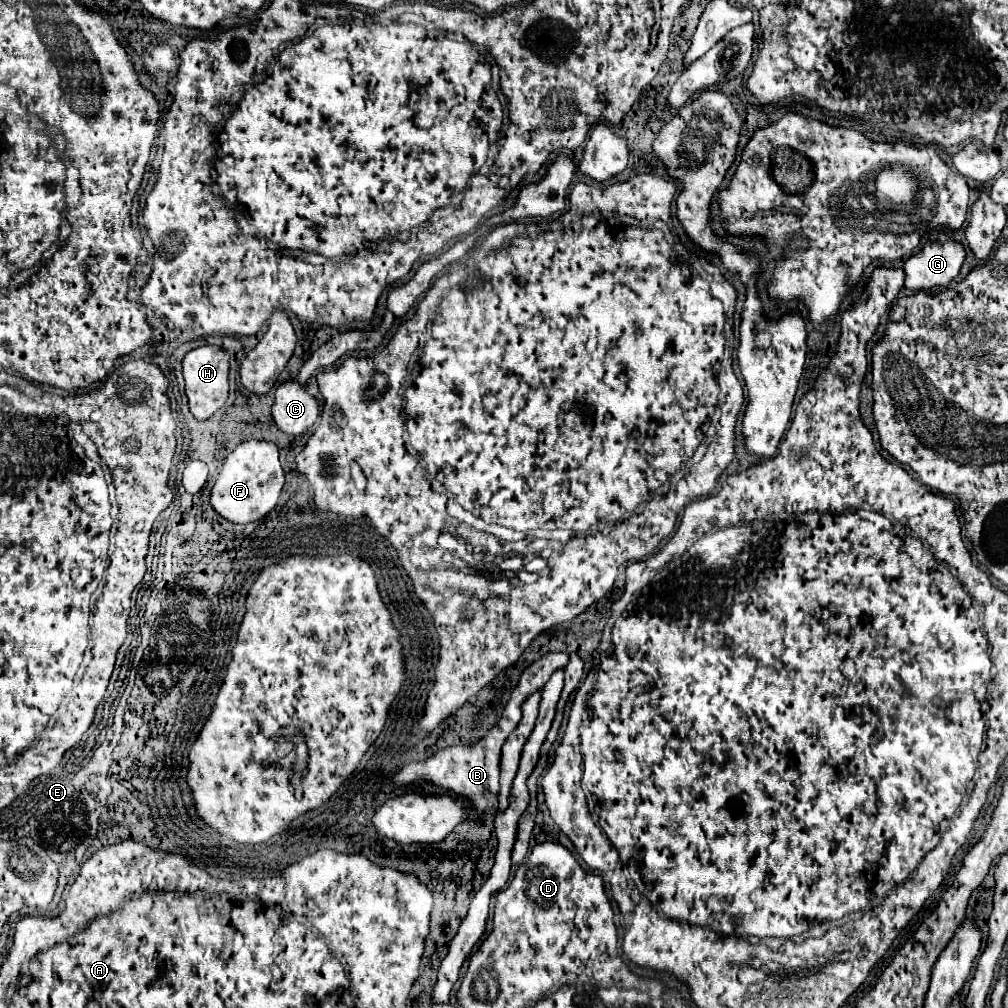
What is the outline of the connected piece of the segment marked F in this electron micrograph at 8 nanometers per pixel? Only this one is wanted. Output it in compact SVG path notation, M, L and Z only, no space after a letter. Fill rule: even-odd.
M246 440L238 444L238 448L226 456L224 466L216 478L210 496L212 508L234 524L248 524L266 516L276 506L284 486L284 470L278 456L278 446L274 442Z

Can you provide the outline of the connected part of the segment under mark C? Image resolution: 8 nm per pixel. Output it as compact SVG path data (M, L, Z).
M284 380L276 388L272 416L286 434L304 434L318 420L318 400L296 380Z

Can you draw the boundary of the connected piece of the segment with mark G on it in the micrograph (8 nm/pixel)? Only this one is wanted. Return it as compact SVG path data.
M940 232L936 240L926 242L920 252L912 254L904 262L906 288L928 290L930 286L948 286L958 276L966 250L962 242L954 240L946 232Z

